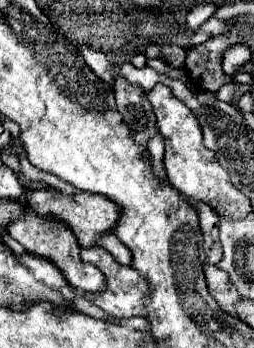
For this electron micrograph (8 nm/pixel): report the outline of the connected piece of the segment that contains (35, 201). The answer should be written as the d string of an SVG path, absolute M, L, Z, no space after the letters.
M27 189L25 199L29 207L43 217L51 217L57 221L63 221L77 237L81 247L91 247L97 243L97 239L105 233L109 233L115 227L115 221L119 221L119 207L103 197L103 195L93 195L93 193L73 193L73 195L63 195L57 189Z

